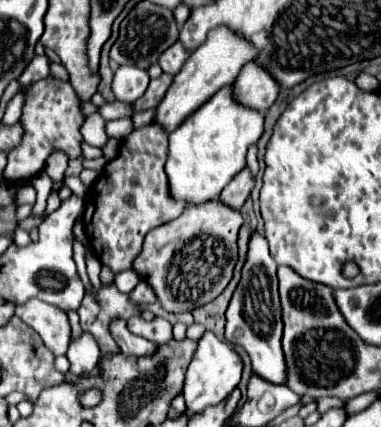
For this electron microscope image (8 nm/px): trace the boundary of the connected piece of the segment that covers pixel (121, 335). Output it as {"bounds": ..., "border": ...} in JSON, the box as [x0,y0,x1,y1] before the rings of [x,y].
{"bounds":[112,320,158,358],"border":[[[114,320],[112,322],[112,336],[114,336],[116,344],[120,346],[122,354],[126,354],[126,356],[144,358],[144,356],[154,354],[154,350],[158,350],[158,344],[154,344],[154,342],[150,342],[146,338],[130,334],[124,320]]]}

